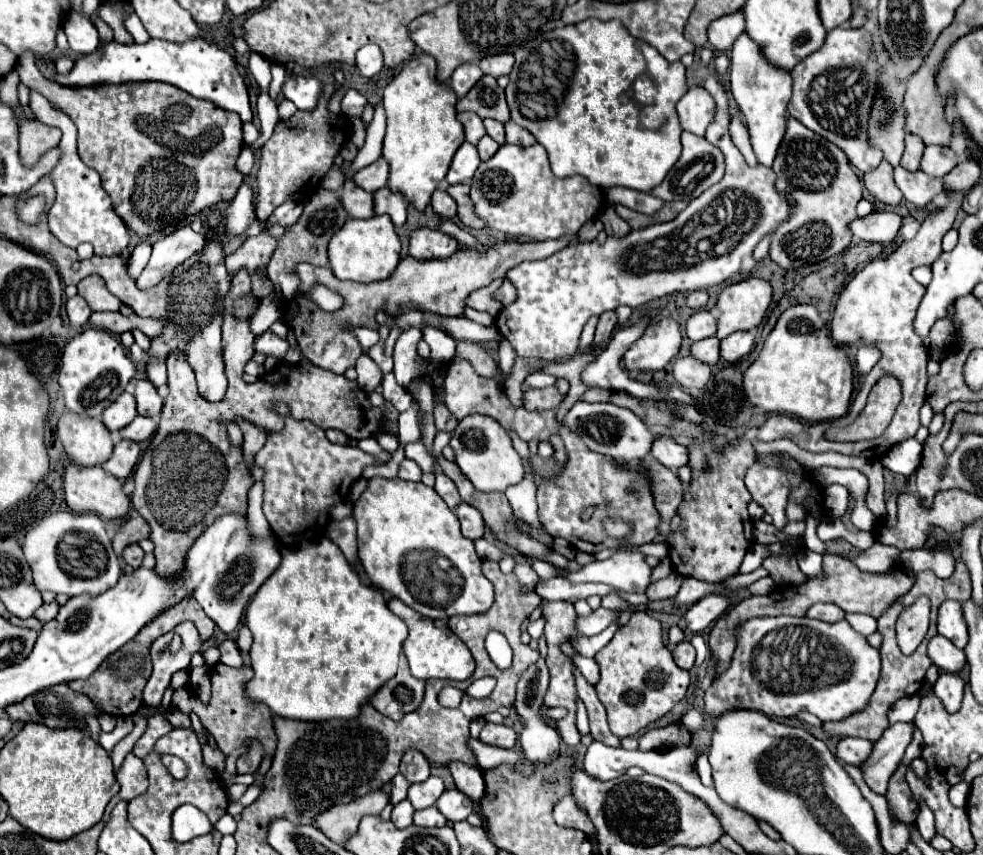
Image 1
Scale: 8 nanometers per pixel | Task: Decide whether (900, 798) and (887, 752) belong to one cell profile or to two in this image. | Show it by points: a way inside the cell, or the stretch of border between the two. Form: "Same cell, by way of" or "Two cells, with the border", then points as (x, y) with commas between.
Two cells, with the border (885, 796), (887, 794), (889, 779), (891, 779), (891, 777), (895, 774), (895, 771), (897, 771), (897, 767), (899, 767), (899, 763), (901, 763)

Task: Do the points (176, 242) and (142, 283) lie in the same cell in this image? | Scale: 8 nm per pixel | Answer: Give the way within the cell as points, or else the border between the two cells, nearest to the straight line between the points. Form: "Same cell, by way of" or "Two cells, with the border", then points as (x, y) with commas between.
Same cell, by way of (164, 270)

